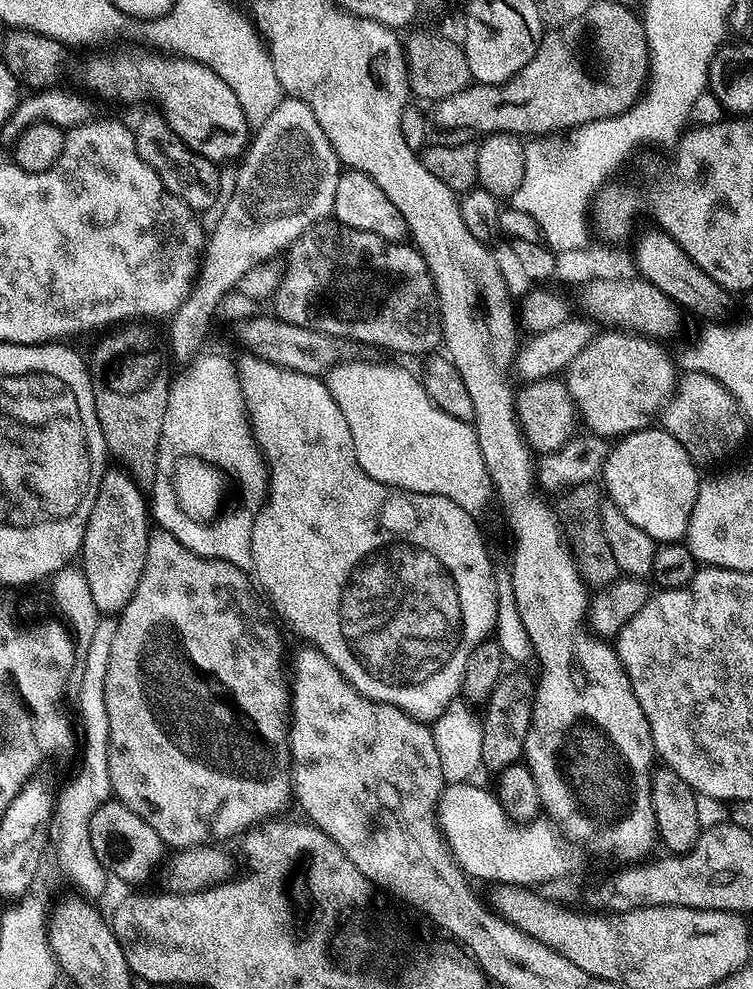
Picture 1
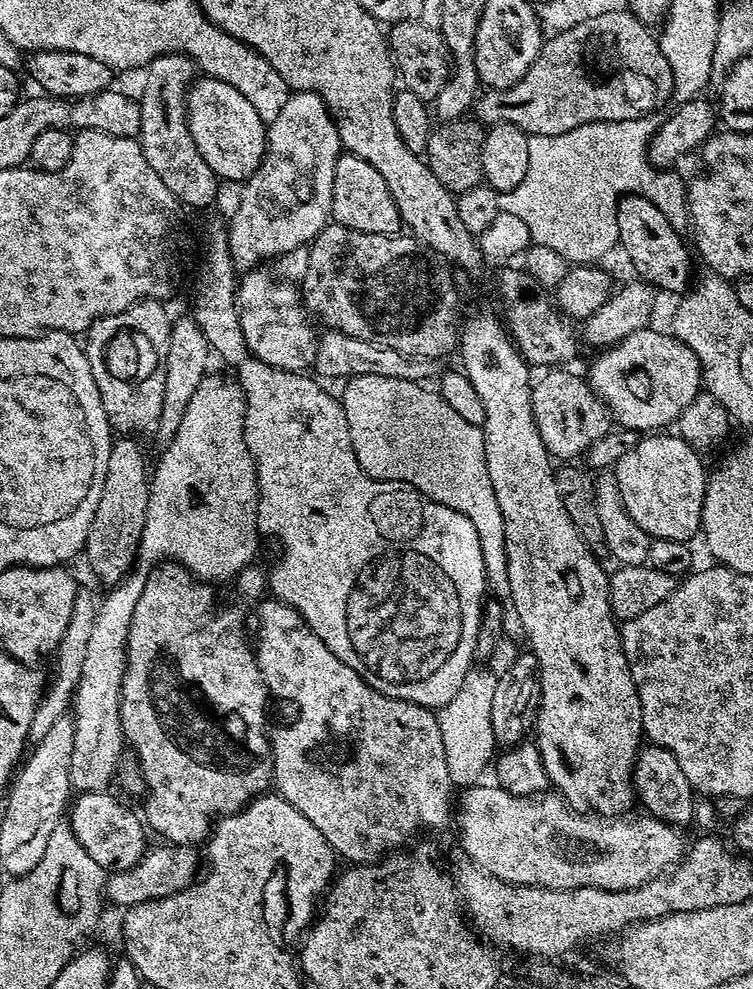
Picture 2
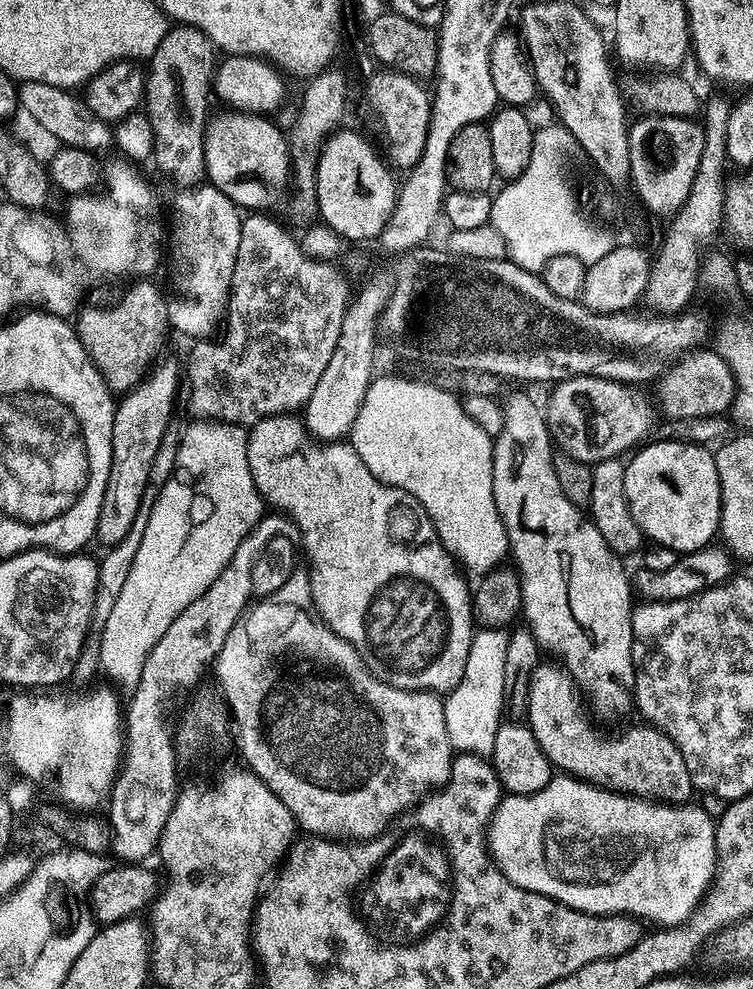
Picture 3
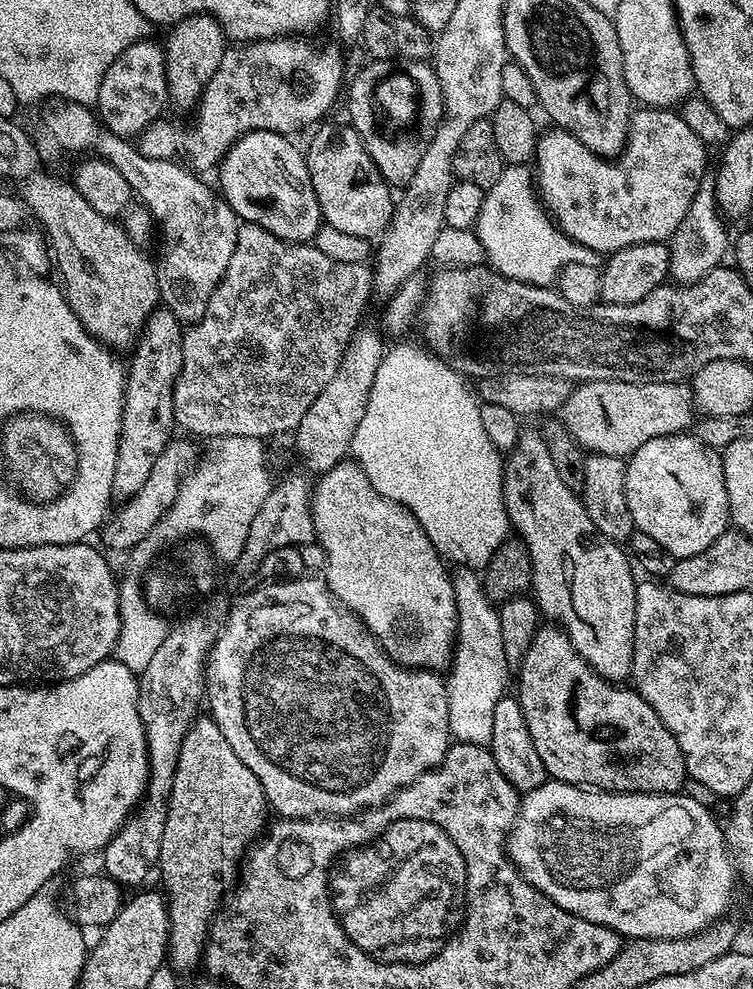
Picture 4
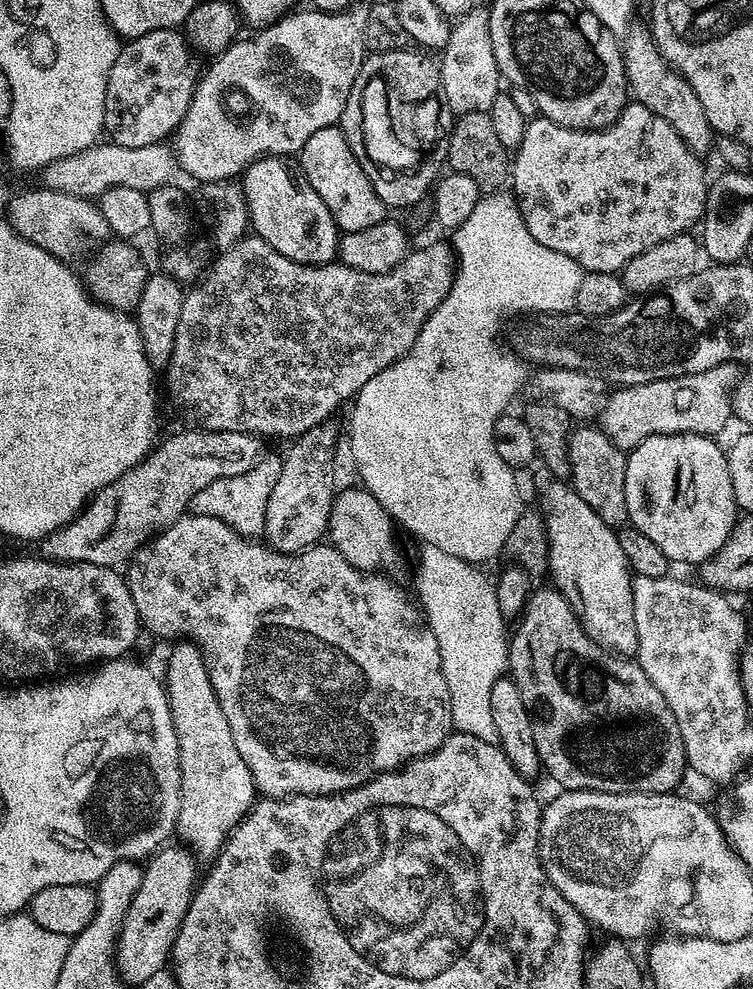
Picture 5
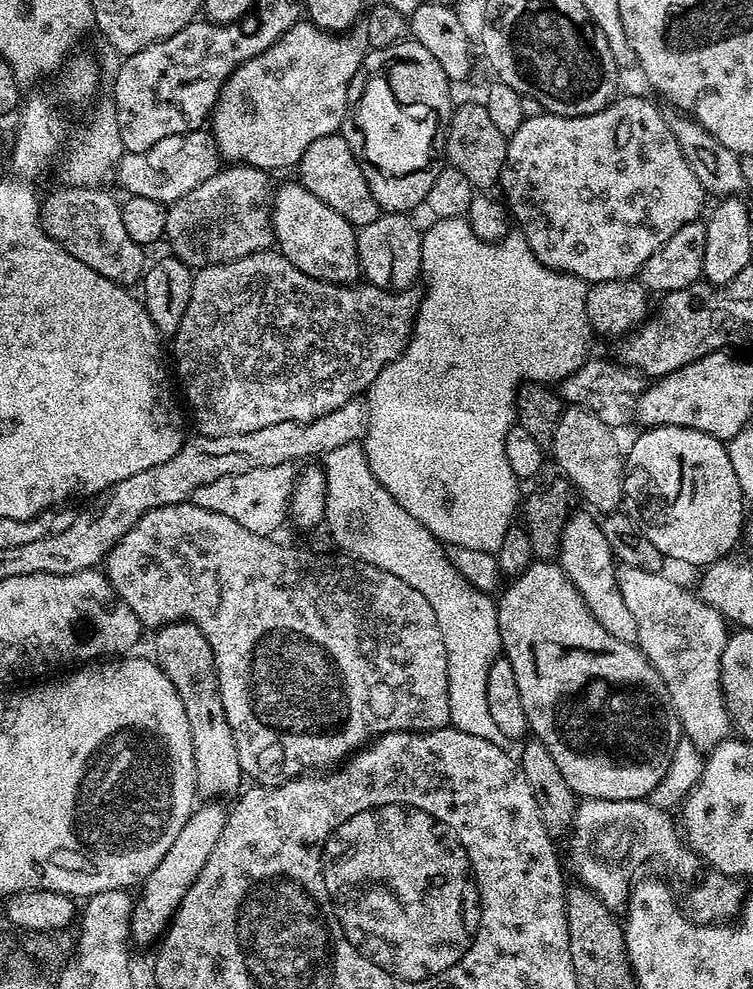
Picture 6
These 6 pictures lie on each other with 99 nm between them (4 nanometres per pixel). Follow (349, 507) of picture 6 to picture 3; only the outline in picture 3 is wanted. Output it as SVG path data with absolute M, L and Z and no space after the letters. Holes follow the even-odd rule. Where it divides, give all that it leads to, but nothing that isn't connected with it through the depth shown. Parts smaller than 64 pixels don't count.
M480 628L473 635L470 654L466 654L466 670L458 686L443 697L446 734L457 753L485 758L492 755L494 738L506 712L504 683L508 637L509 633L502 628Z

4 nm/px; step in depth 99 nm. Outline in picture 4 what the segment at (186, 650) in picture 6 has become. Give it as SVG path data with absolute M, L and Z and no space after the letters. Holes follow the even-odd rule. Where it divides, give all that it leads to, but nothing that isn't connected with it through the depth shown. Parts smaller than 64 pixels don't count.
M204 714L192 721L188 733L184 736L182 750L178 754L176 773L172 783L172 792L168 796L166 826L162 830L162 850L158 865L158 876L164 879L162 885L168 901L168 954L167 963L172 964L176 972L188 972L191 968L199 969L202 964L206 937L214 917L221 911L220 899L233 891L238 880L238 869L242 857L256 843L265 831L264 819L270 816L270 805L258 778L230 750L226 734L218 730L211 715Z

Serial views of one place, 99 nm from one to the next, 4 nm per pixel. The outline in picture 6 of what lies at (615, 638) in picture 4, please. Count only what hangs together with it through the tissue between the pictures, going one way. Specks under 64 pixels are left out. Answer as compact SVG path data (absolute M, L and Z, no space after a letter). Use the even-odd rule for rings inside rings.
M587 511L578 512L569 515L564 522L564 533L560 535L558 563L572 580L572 585L582 594L586 606L592 611L597 622L610 634L614 634L614 638L627 644L633 643L636 640L634 614L630 614L630 606L626 606L620 593L620 584L616 580L618 564L606 542L606 534L598 520L595 520L595 515Z

